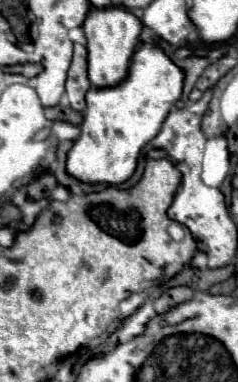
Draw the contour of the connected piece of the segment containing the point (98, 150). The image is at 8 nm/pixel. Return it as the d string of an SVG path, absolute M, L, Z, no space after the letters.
M143 43L131 61L125 81L109 89L89 89L85 95L85 115L81 135L67 153L65 171L81 183L121 185L137 165L143 145L147 145L161 129L169 109L179 101L183 89L183 71L153 43Z

